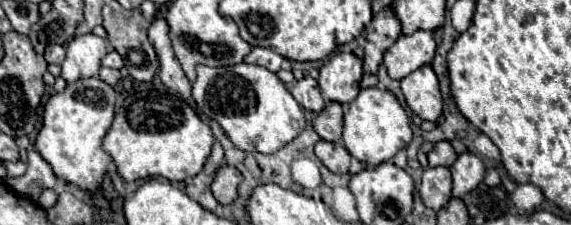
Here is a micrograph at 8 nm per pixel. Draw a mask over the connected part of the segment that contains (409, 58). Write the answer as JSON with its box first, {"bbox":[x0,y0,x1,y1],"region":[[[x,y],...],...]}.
{"bbox":[383,31,435,79],"region":[[[415,31],[413,35],[399,35],[393,47],[383,55],[383,63],[391,79],[403,79],[415,69],[433,61],[435,41],[429,31]]]}

